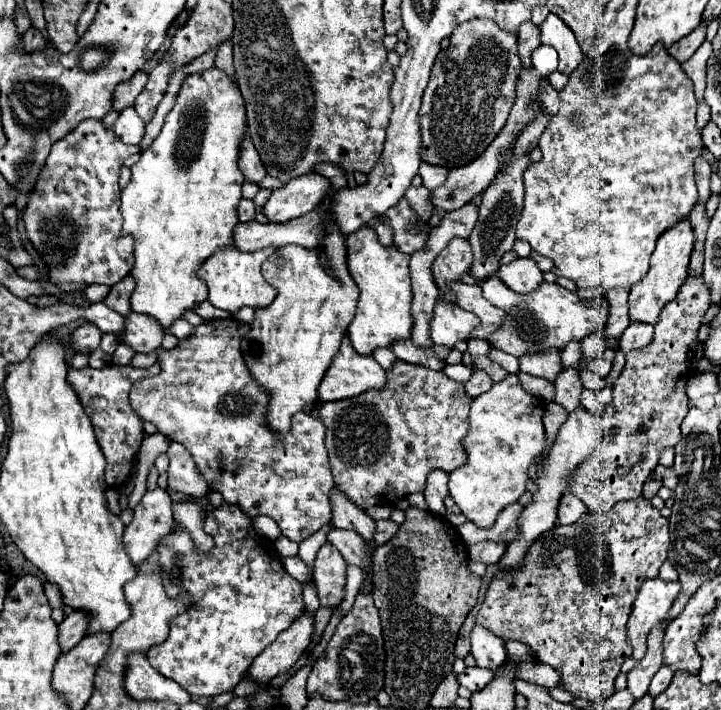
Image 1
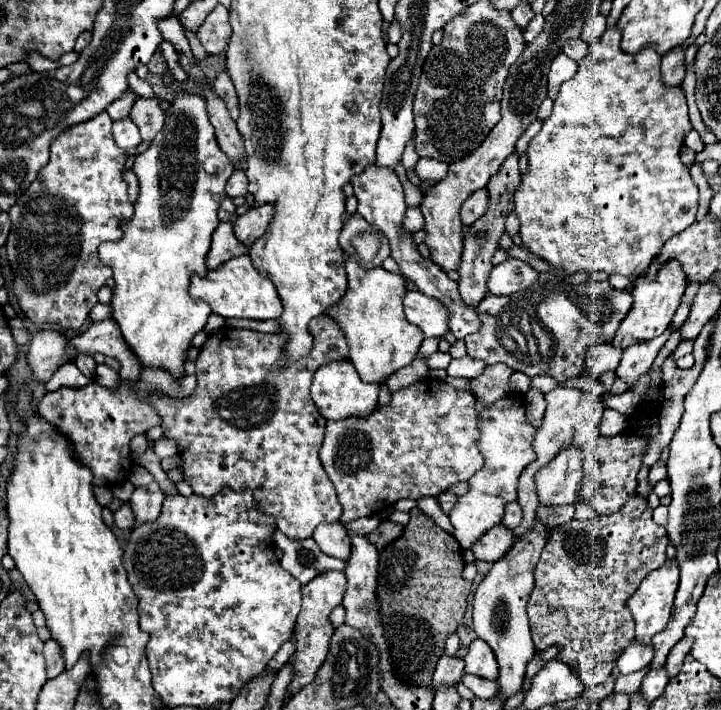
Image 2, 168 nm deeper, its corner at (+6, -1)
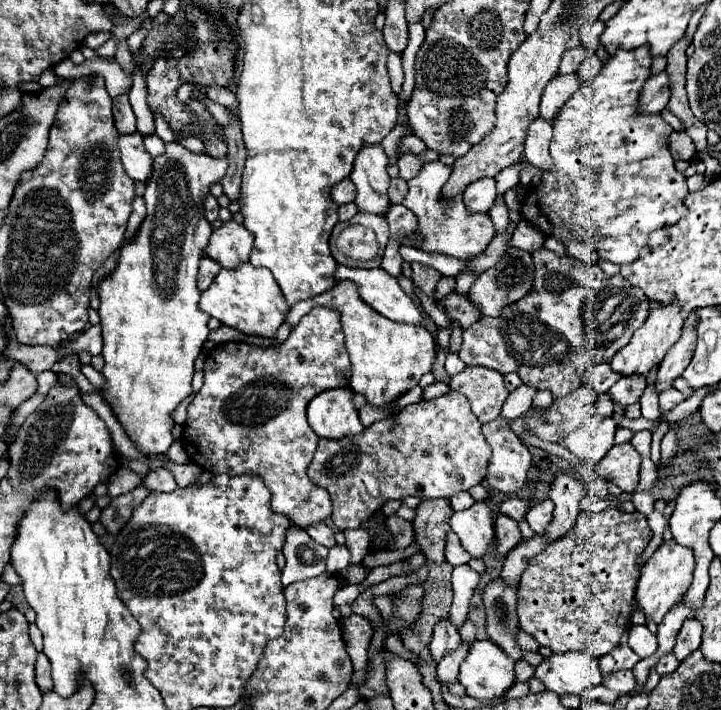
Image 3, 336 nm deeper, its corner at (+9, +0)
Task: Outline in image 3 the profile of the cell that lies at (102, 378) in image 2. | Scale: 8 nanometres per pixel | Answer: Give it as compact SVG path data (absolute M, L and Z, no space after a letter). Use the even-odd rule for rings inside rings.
M81 364L81 372L85 374L85 378L97 388L97 390L101 390L101 386L103 386L103 378L101 378L101 374L91 366L91 364Z

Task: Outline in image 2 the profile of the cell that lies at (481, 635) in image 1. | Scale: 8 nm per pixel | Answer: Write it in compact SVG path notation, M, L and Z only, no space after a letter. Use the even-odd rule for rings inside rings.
M474 639L470 643L464 661L466 661L466 673L474 673L474 675L480 675L486 679L498 677L496 657L494 657L490 645L484 643L482 639Z

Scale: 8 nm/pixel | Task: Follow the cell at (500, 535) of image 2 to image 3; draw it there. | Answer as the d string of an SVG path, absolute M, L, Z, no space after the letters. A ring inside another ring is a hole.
M497 514L495 518L495 536L497 536L497 552L503 556L509 554L509 550L517 546L517 542L521 542L521 530L517 522L503 514Z

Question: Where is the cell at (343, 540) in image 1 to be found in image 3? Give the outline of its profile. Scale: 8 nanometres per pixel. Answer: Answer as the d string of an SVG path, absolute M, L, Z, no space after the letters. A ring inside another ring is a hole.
M319 522L319 524L313 524L313 526L307 526L305 532L319 544L327 546L327 548L333 548L335 546L335 534L333 530L325 524L325 522Z

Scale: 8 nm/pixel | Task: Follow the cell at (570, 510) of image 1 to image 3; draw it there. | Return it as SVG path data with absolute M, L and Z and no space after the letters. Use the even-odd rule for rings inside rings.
M543 500L543 502L537 502L525 516L529 528L535 532L535 534L541 534L545 532L545 528L549 526L551 518L553 518L553 502L551 500Z

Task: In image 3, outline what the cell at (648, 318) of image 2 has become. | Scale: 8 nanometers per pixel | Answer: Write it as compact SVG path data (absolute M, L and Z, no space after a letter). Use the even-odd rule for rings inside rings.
M677 302L667 304L667 306L661 306L661 308L651 308L649 310L649 316L645 320L645 326L641 326L633 334L631 342L625 348L621 348L615 354L615 358L611 360L613 372L617 372L619 376L639 374L639 376L647 378L649 372L661 364L661 360L665 358L665 354L669 352L669 348L681 338L681 328L683 328L683 322L685 320L687 320L687 314L677 306Z

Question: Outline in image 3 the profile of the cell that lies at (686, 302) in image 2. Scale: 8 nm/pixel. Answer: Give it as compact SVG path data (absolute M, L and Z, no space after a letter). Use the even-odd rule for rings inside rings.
M654 368L646 378L647 386L640 399L641 416L648 420L657 420L660 417L659 397L655 392L655 378L658 368Z

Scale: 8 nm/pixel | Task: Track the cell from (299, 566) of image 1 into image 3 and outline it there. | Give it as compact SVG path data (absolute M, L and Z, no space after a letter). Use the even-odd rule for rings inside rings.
M291 526L287 532L287 542L283 546L285 568L281 584L289 586L297 580L315 578L325 572L327 548L317 544L303 528Z

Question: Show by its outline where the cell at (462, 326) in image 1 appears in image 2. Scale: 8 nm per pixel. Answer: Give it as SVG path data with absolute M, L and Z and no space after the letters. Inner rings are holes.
M408 291L404 295L404 313L410 323L420 327L426 339L430 337L442 339L450 331L448 327L450 311L434 297L428 297L420 291Z

